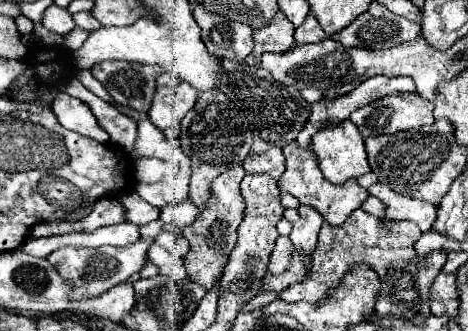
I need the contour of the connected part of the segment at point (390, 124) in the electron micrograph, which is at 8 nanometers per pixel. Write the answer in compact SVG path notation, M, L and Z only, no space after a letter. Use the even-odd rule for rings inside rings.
M403 94L381 98L379 102L363 106L351 114L349 120L359 128L363 138L369 138L431 124L435 120L433 108L433 102L417 94Z

